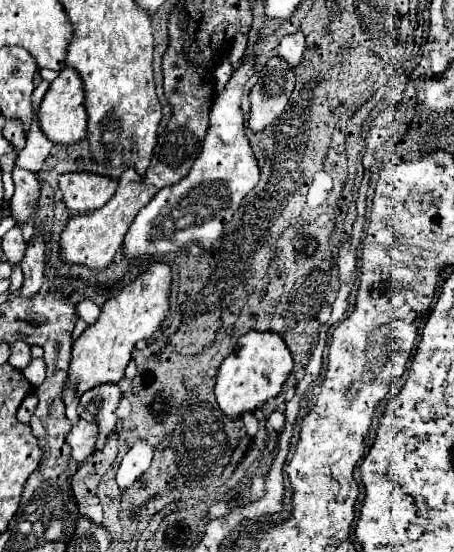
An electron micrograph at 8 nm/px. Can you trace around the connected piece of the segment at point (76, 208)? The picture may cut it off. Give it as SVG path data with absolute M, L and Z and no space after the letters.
M85 172L63 174L59 176L59 190L63 192L63 202L69 212L79 216L105 206L105 202L115 194L117 182Z

